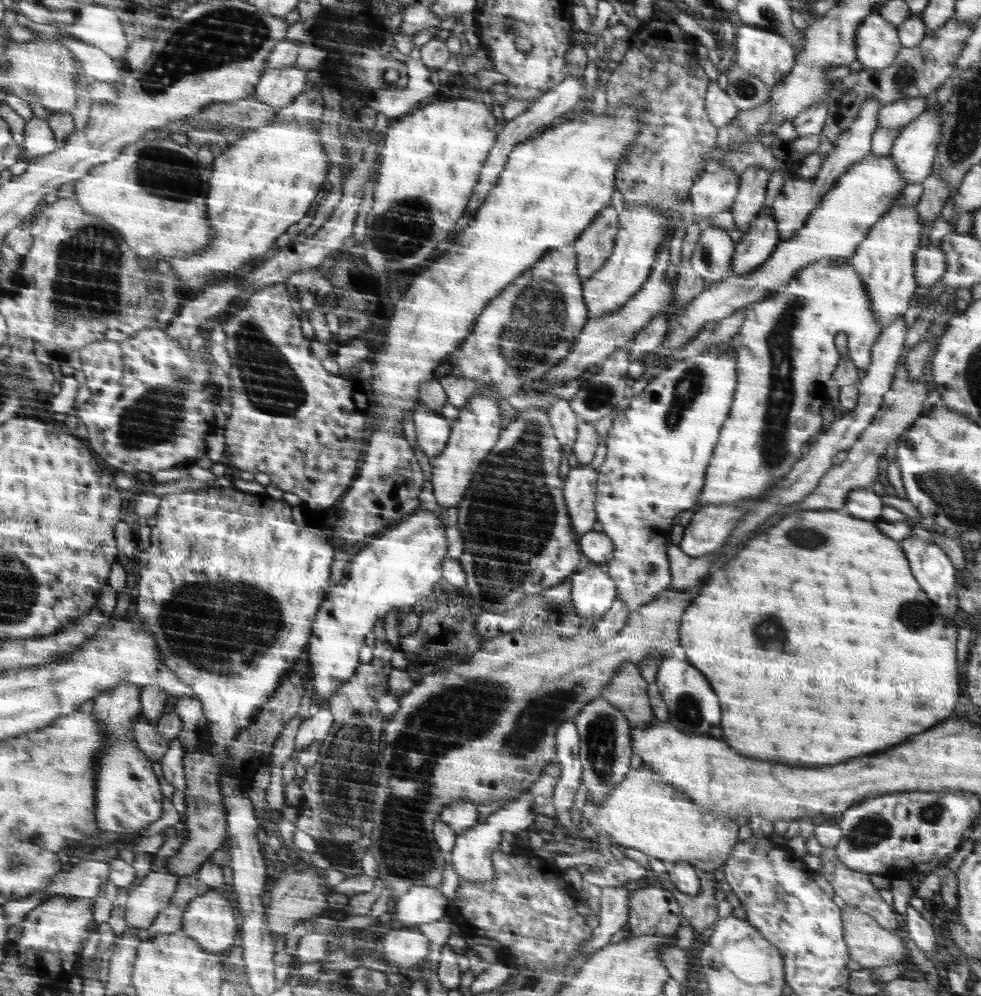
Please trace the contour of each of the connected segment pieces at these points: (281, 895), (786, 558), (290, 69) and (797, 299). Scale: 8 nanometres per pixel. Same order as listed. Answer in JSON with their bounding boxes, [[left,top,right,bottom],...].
[[267,865,327,943],[680,507,958,766],[253,62,306,110],[694,259,882,509]]

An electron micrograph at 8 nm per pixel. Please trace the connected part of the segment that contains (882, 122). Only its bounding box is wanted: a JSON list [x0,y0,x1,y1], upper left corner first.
[878,97,927,132]

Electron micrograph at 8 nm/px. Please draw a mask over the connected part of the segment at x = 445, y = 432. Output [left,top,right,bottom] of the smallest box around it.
[414,405,451,460]

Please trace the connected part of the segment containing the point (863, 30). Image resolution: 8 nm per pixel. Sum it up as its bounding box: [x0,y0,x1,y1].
[857,12,901,68]

